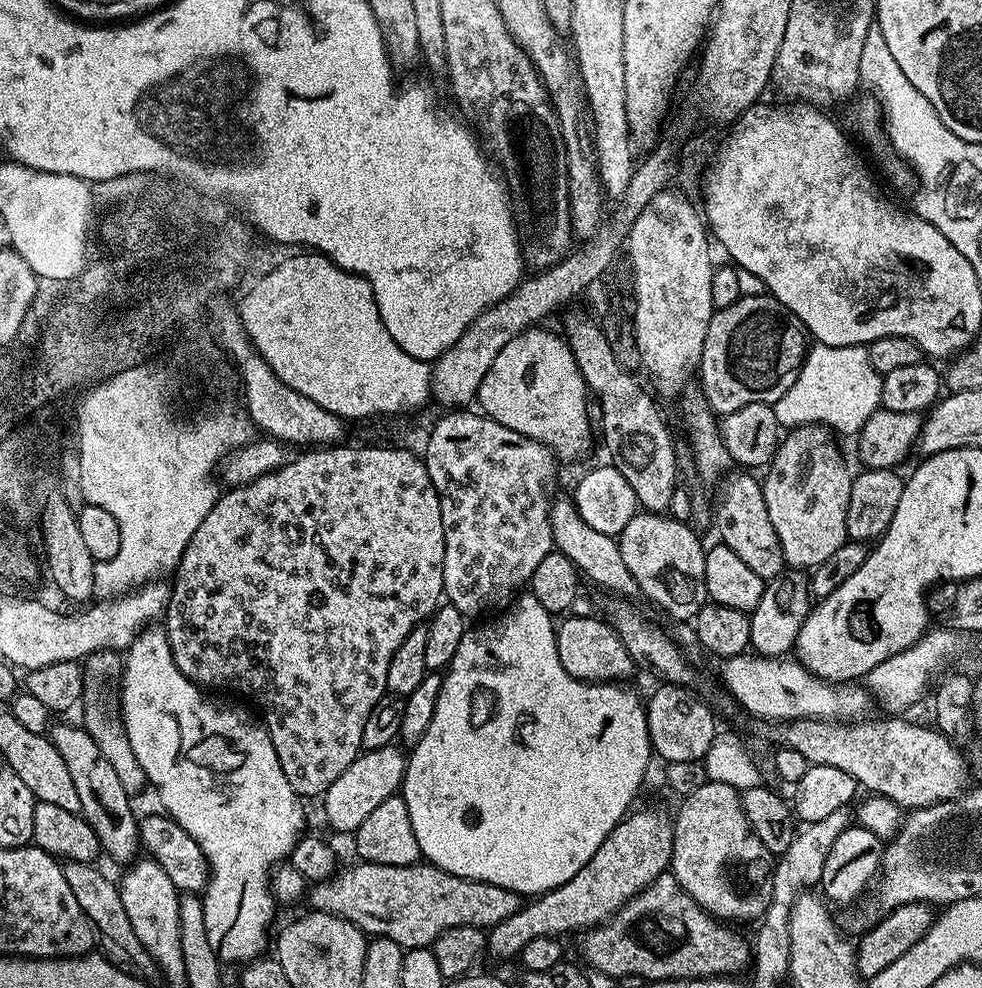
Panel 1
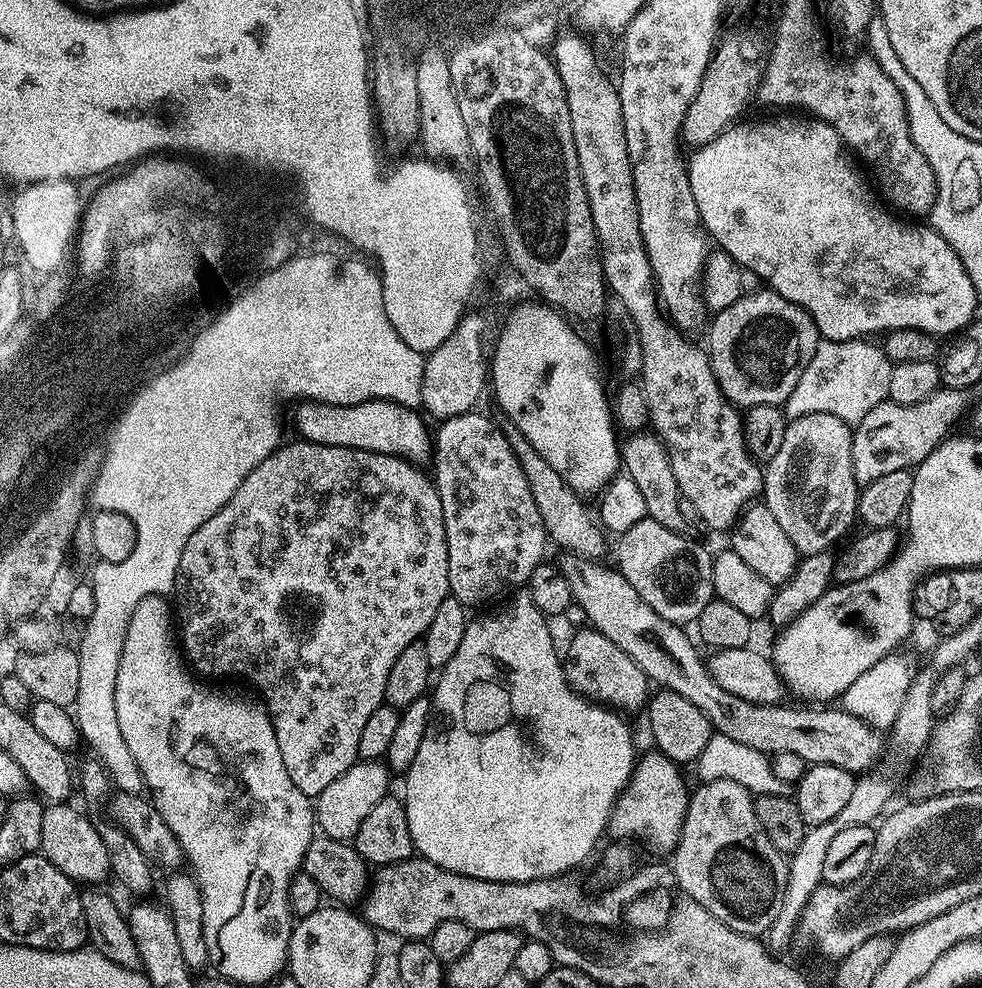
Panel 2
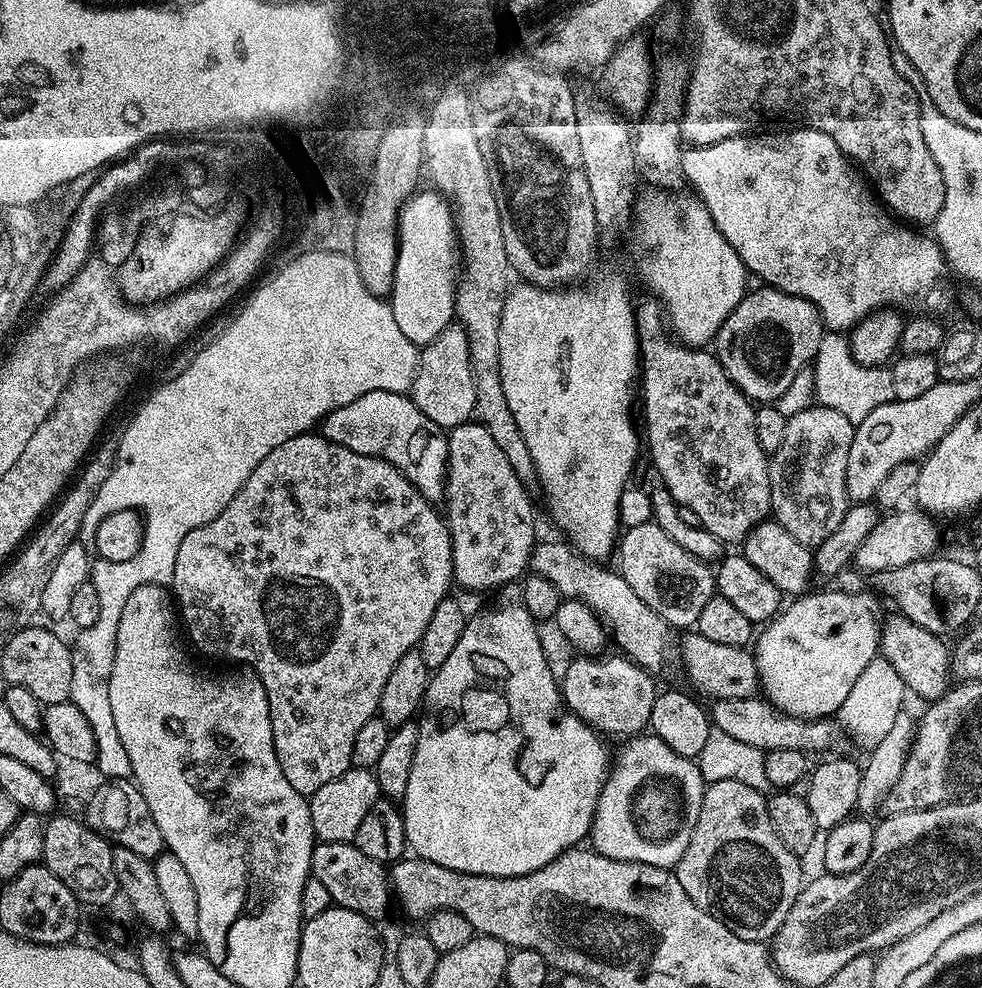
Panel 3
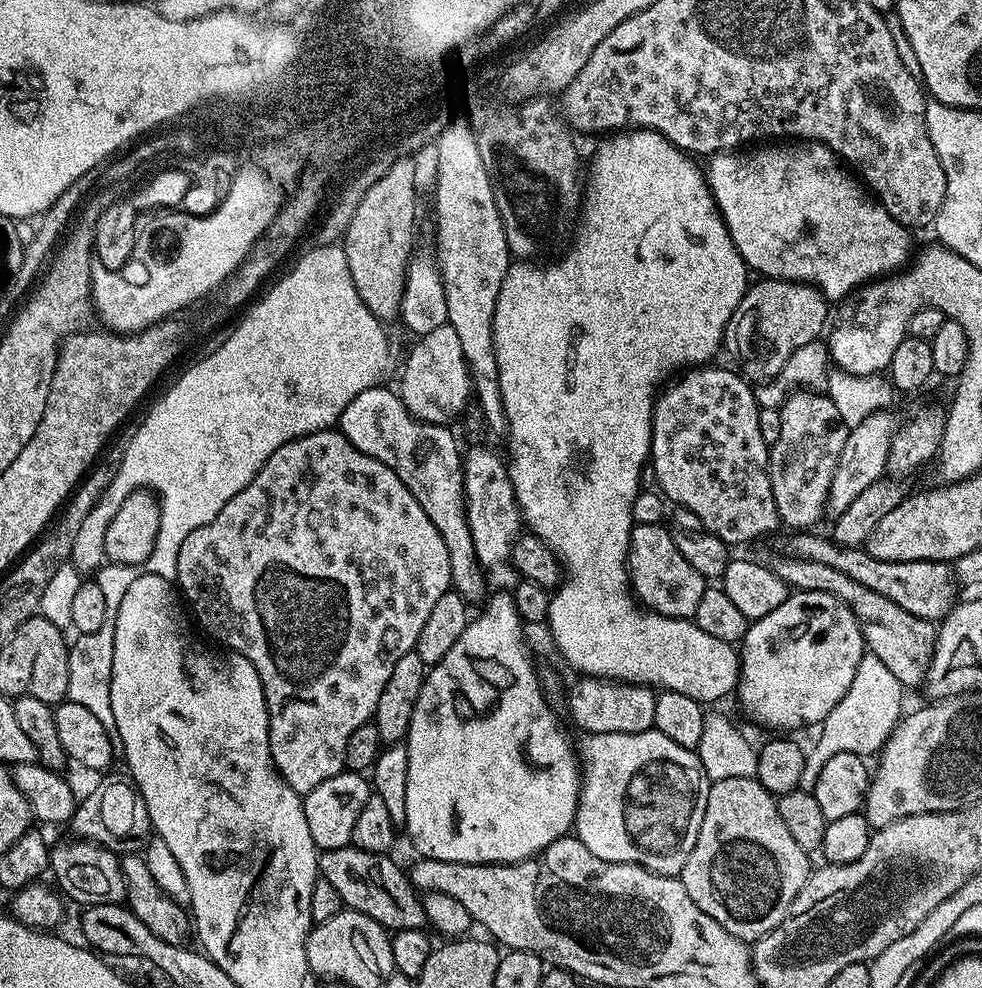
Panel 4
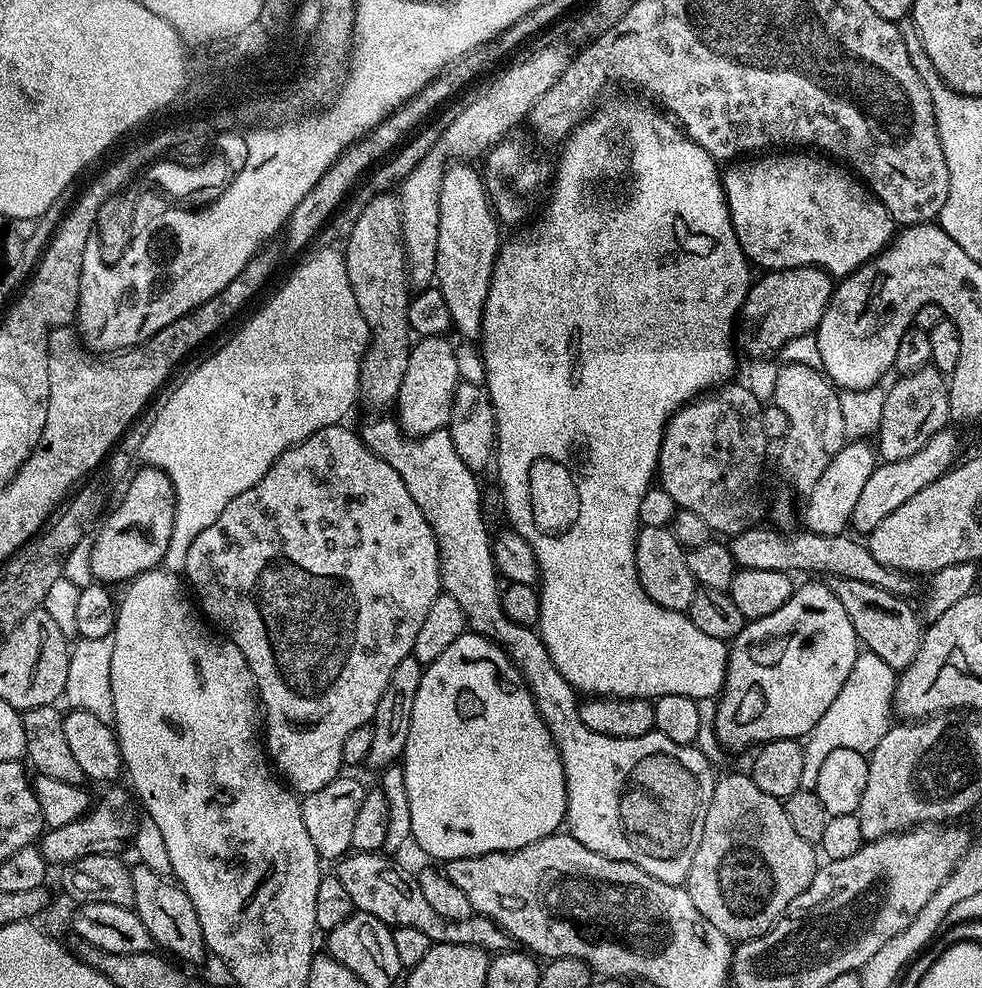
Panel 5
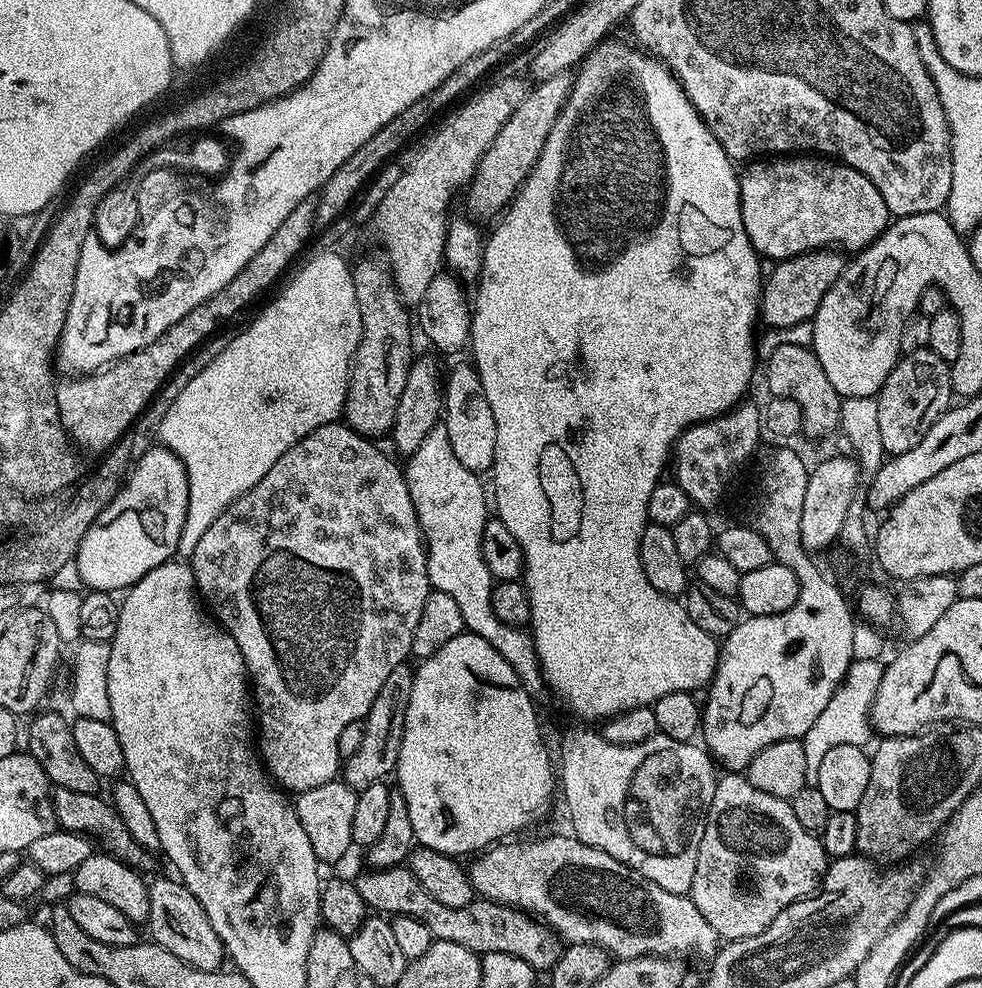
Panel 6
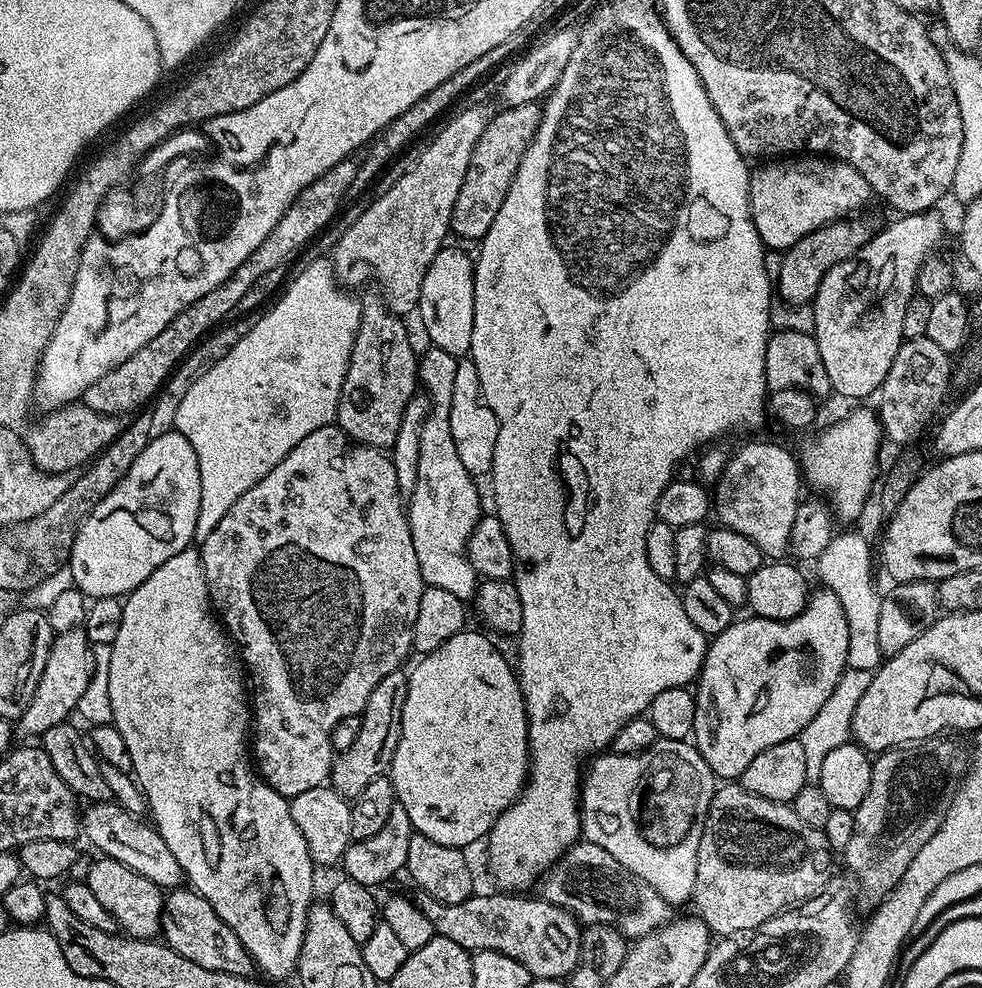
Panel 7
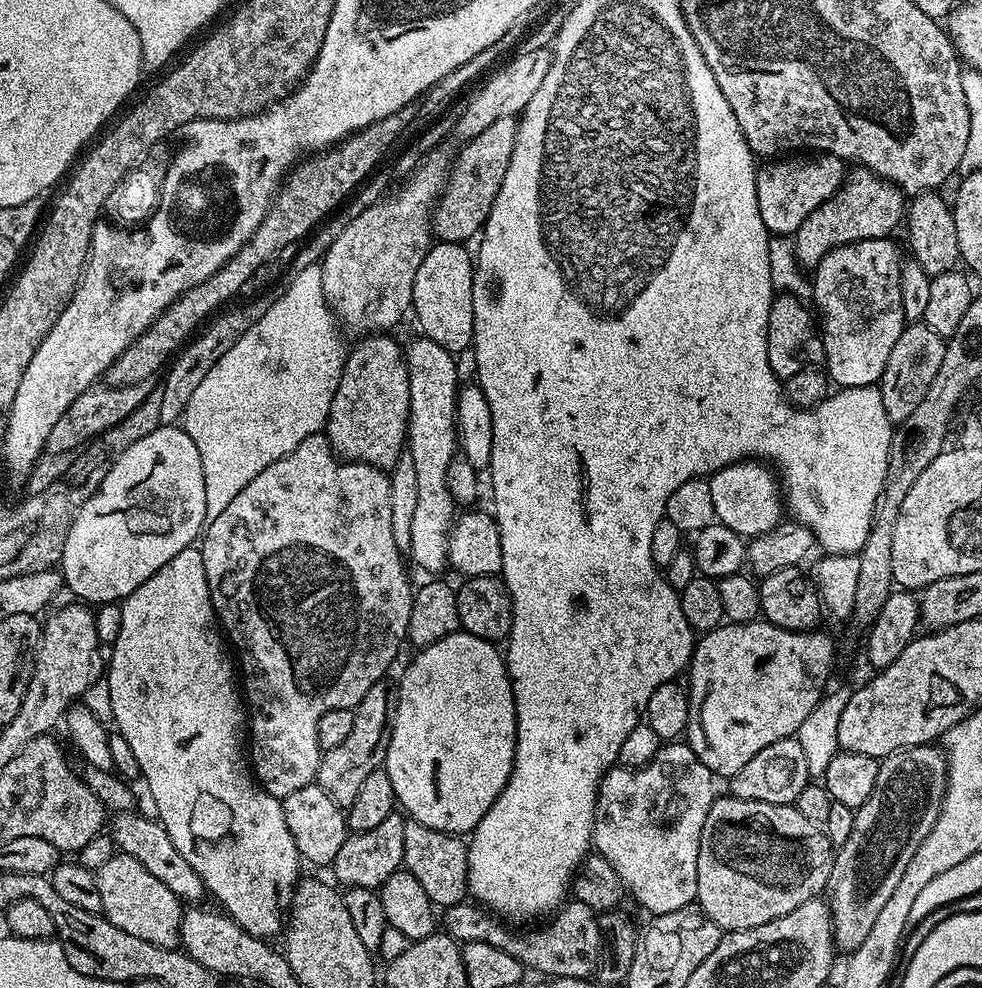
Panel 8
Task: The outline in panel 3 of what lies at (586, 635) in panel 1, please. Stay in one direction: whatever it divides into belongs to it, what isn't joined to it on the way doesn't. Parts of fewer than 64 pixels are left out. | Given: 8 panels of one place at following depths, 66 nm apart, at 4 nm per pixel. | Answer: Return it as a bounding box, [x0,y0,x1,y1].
[559,654,658,738]

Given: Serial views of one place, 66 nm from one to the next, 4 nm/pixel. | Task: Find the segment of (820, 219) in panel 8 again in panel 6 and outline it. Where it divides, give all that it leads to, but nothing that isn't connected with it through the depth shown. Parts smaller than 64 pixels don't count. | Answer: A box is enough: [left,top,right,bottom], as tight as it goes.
[758,248,846,330]

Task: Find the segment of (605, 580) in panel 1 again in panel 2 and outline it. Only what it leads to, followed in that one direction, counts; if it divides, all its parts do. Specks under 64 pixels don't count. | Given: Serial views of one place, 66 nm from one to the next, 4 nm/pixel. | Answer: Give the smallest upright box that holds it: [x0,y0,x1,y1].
[503,422,610,560]

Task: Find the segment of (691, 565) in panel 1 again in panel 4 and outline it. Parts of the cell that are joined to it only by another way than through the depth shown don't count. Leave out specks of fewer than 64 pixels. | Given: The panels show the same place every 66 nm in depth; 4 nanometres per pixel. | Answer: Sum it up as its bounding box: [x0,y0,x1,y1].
[626,523,706,620]

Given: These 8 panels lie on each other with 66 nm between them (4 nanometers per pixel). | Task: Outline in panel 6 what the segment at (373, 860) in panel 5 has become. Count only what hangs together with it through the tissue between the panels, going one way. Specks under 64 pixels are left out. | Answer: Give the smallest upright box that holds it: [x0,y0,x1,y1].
[354,866,562,972]

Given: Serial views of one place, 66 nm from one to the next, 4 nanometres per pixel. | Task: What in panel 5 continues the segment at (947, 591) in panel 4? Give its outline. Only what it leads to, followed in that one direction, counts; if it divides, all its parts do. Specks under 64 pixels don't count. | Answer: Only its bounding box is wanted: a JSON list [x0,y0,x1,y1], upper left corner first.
[727,526,916,598]

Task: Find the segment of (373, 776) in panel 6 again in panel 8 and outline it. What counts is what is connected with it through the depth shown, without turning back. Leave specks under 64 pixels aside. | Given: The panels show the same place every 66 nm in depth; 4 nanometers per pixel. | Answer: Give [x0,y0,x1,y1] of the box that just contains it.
[315,678,398,809]

